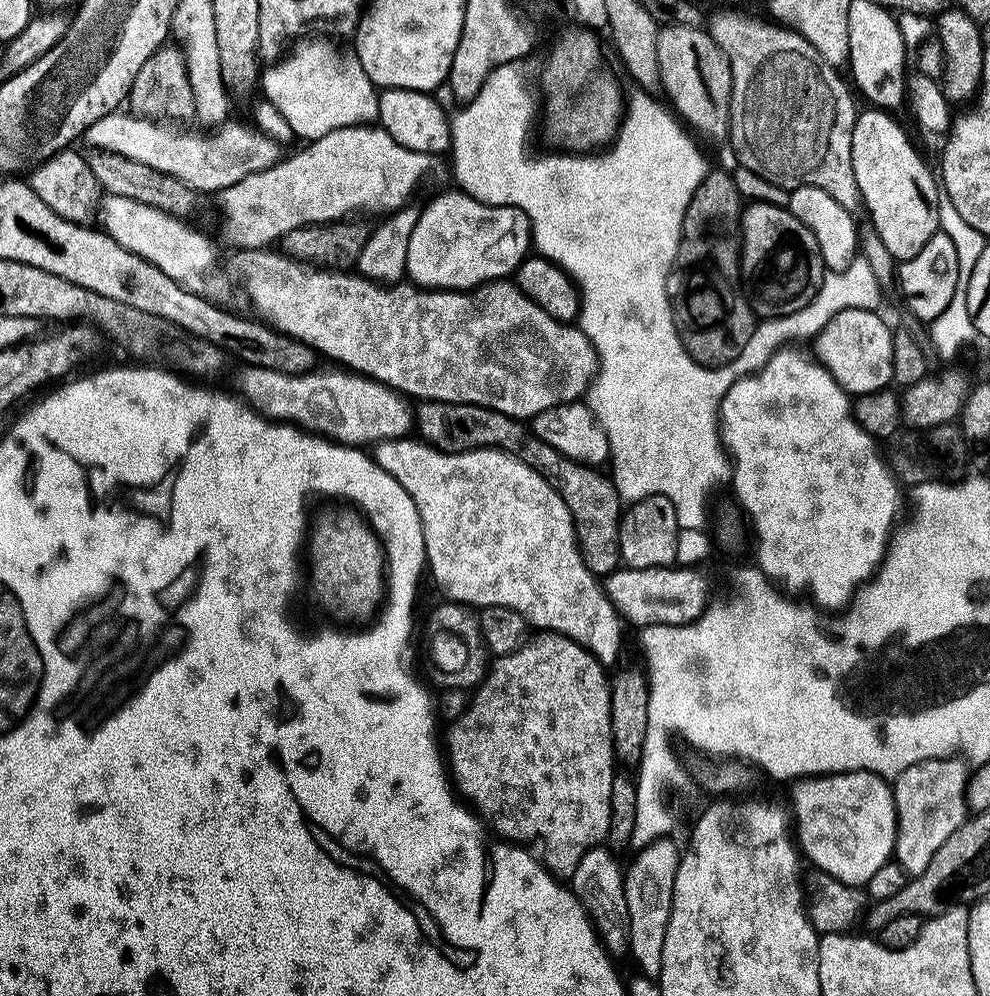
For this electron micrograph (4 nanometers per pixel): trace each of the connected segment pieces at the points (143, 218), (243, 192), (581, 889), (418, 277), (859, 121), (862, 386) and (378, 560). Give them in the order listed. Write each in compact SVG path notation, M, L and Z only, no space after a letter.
M105 195L98 205L98 220L101 220L99 223L102 225L103 231L112 236L114 242L118 242L126 250L146 258L154 266L158 266L158 270L162 270L162 274L174 278L189 292L211 297L216 294L212 292L221 288L222 284L219 278L212 273L216 268L215 246L198 229L191 228L188 222L185 222L181 217L171 216L162 210L154 210L154 206L146 206L142 202L134 202L134 198L118 198L117 196Z
M363 123L330 130L330 134L311 141L294 156L280 159L270 169L248 174L240 182L218 193L220 208L228 219L228 240L236 250L266 248L290 230L311 224L330 224L333 220L343 220L353 214L364 214L360 213L364 211L384 214L405 207L411 201L408 199L415 194L416 187L431 174L432 160L433 153L410 150L394 142L394 138L390 138L390 134L379 126Z
M597 846L586 850L582 854L582 862L578 862L578 870L570 877L572 893L580 900L580 905L588 912L596 932L600 936L600 942L608 950L609 956L619 958L628 952L630 942L630 910L626 906L626 894L624 893L625 869L620 868L616 861L617 853L608 846Z
M463 190L455 191L436 196L428 205L423 205L418 222L414 222L414 230L410 230L409 245L406 246L406 276L411 283L421 288L453 292L479 288L490 280L511 277L516 267L533 251L532 223L524 211L511 204L483 204Z
M868 106L857 115L850 146L854 182L858 182L863 211L872 219L871 231L882 238L893 261L914 258L926 242L935 236L939 224L939 200L942 197L937 177L928 169L918 149L891 111Z
M870 308L842 310L826 322L826 326L814 337L815 359L853 397L865 396L874 390L882 390L893 383L894 342L893 329L888 328L879 311Z
M348 506L337 508L337 512L328 512L311 525L306 540L306 560L312 563L312 592L330 615L340 620L367 621L377 615L386 595L384 547L359 511Z

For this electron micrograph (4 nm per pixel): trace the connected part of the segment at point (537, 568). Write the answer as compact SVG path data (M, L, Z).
M405 438L402 440L382 440L375 445L374 459L386 474L390 474L398 482L402 482L402 490L414 498L414 506L418 506L418 514L422 518L422 530L424 531L424 554L430 576L436 579L436 584L445 592L449 601L457 604L467 604L483 610L490 606L506 606L510 610L518 610L528 619L529 625L545 632L557 632L563 636L569 636L574 642L578 642L598 662L605 666L611 666L620 656L624 648L624 632L620 616L616 613L616 607L610 602L610 598L604 593L604 585L586 566L586 562L580 553L580 547L576 541L574 522L570 518L570 510L566 502L539 476L529 464L524 464L517 456L510 456L506 452L494 448L476 448L472 452L441 452L433 448L431 444L419 438Z

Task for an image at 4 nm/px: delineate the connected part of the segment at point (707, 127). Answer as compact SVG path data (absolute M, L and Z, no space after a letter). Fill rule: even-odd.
M663 25L658 34L658 74L660 88L668 95L671 111L689 129L697 128L712 140L728 140L732 89L730 64L709 32L703 27Z

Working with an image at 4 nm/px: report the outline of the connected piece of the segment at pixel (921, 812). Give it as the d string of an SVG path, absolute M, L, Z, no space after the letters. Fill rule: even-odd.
M959 755L938 756L935 760L923 760L914 766L906 766L891 781L892 797L896 807L895 863L909 877L922 874L930 866L930 858L938 854L938 848L962 826L970 815L966 786L970 768Z

